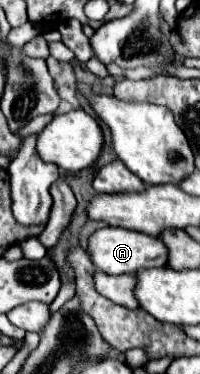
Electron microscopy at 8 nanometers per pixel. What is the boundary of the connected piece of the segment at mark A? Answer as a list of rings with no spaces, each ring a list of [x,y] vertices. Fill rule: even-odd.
[[[113,226],[101,228],[89,238],[89,252],[97,270],[105,274],[135,274],[143,268],[161,268],[167,264],[167,246],[161,238]]]

